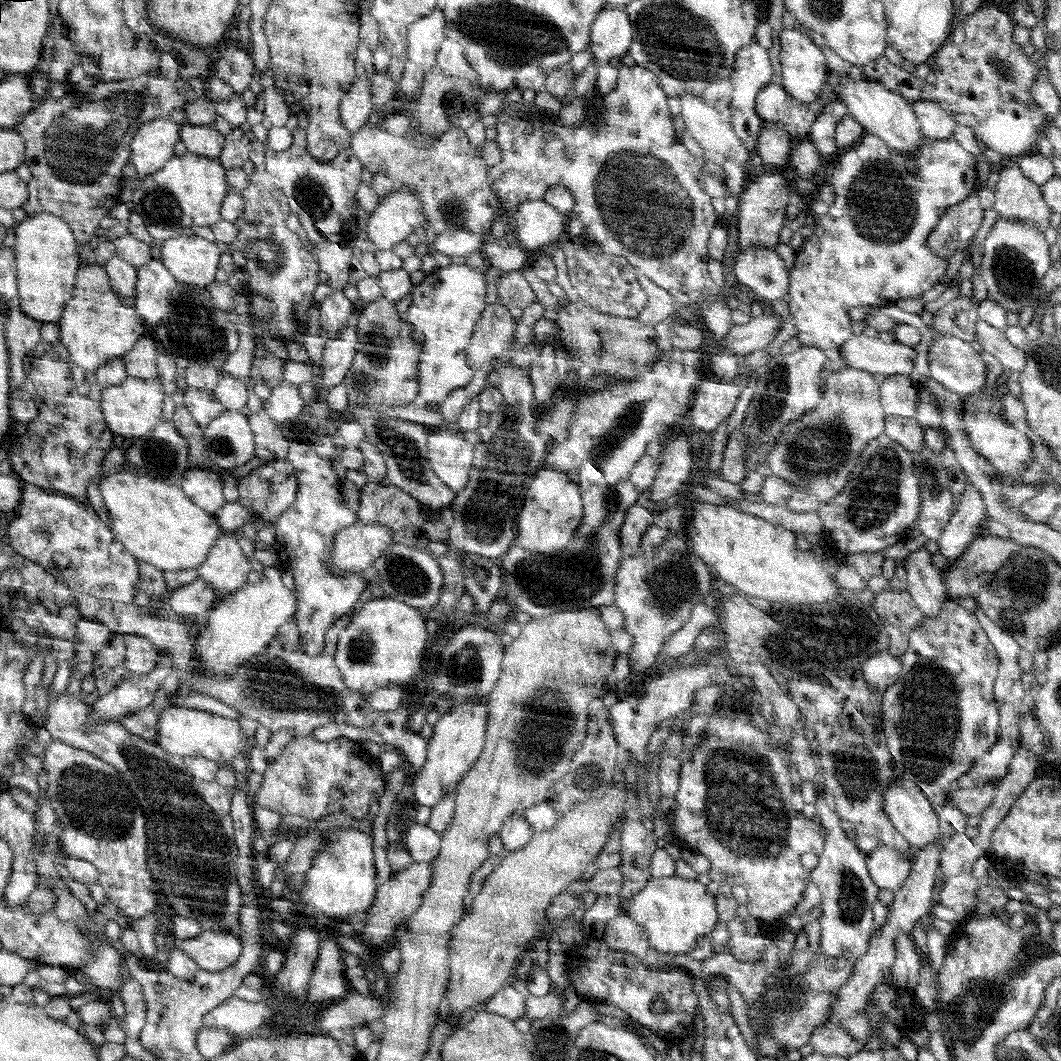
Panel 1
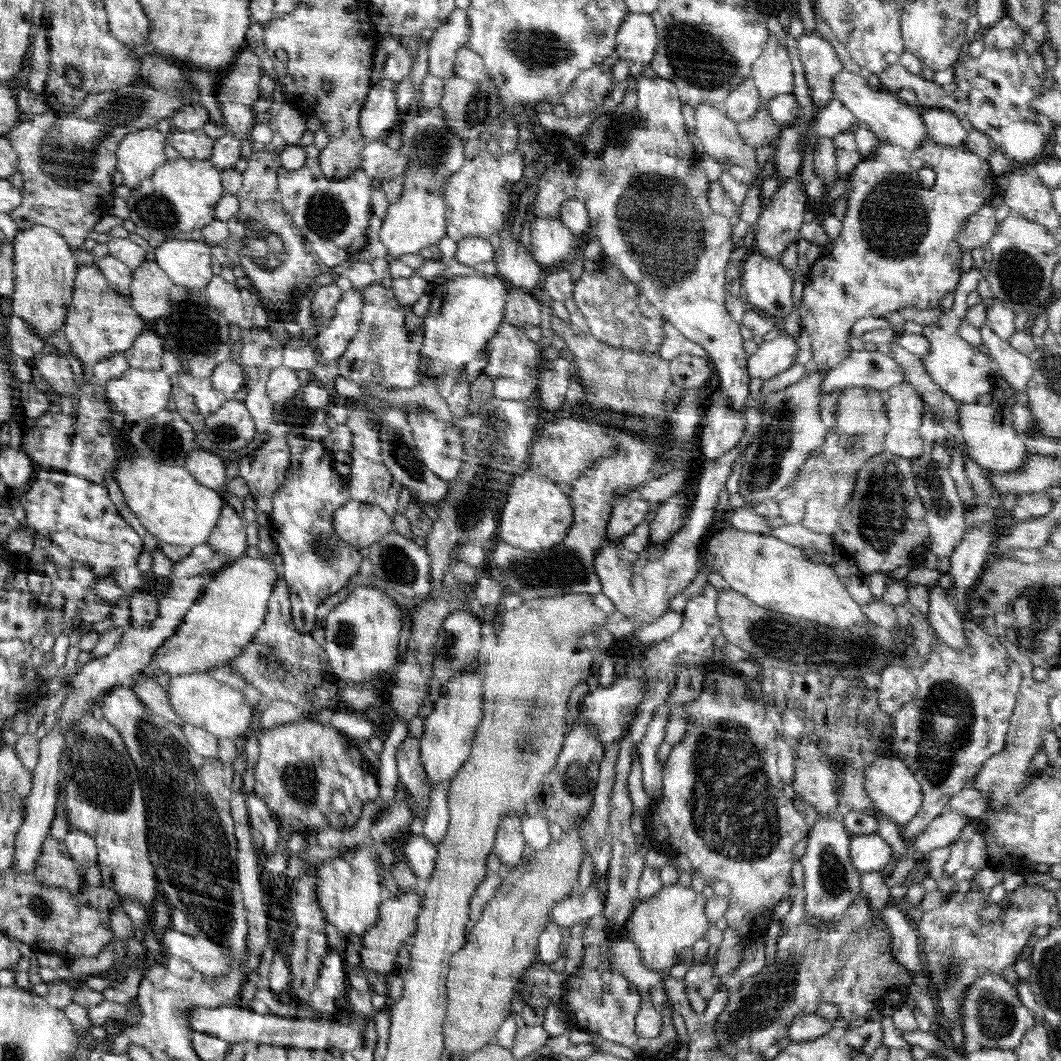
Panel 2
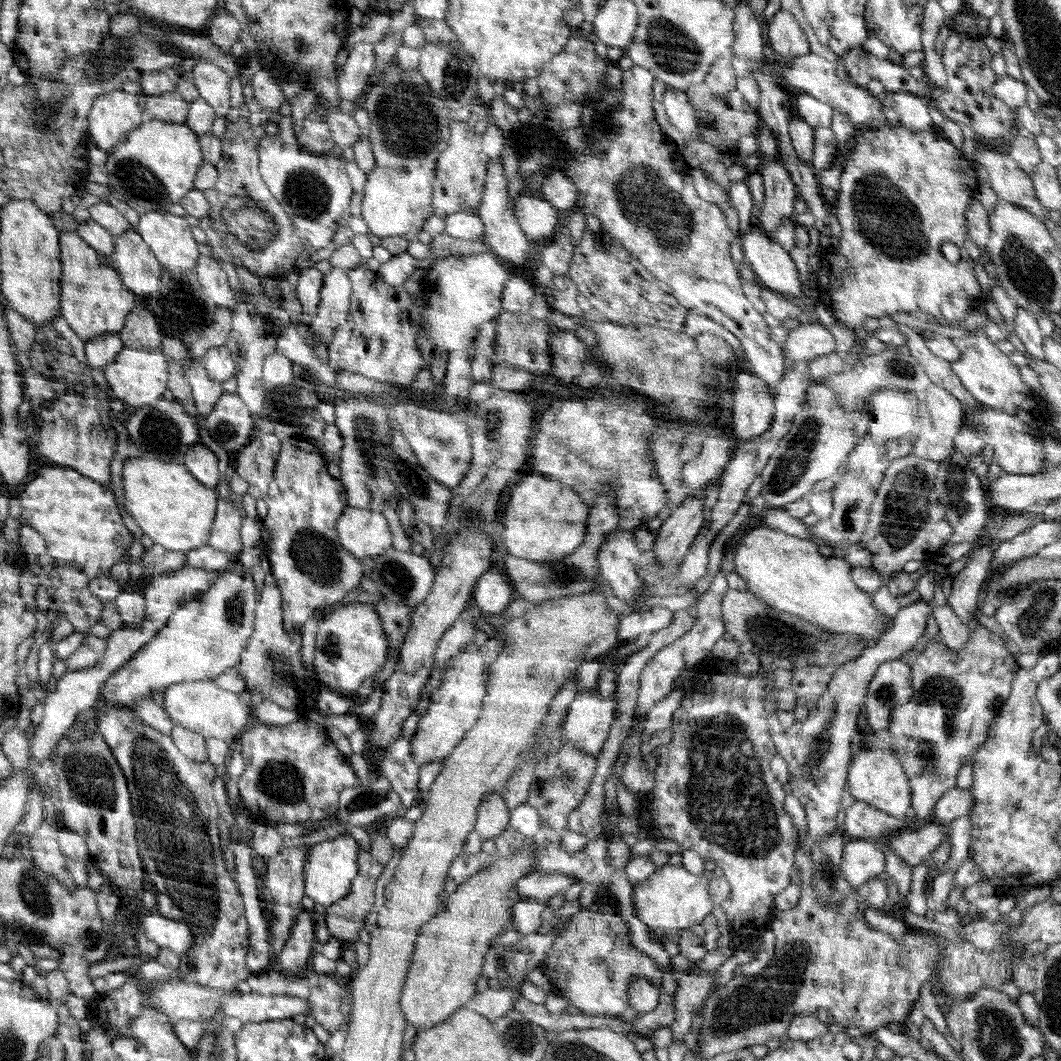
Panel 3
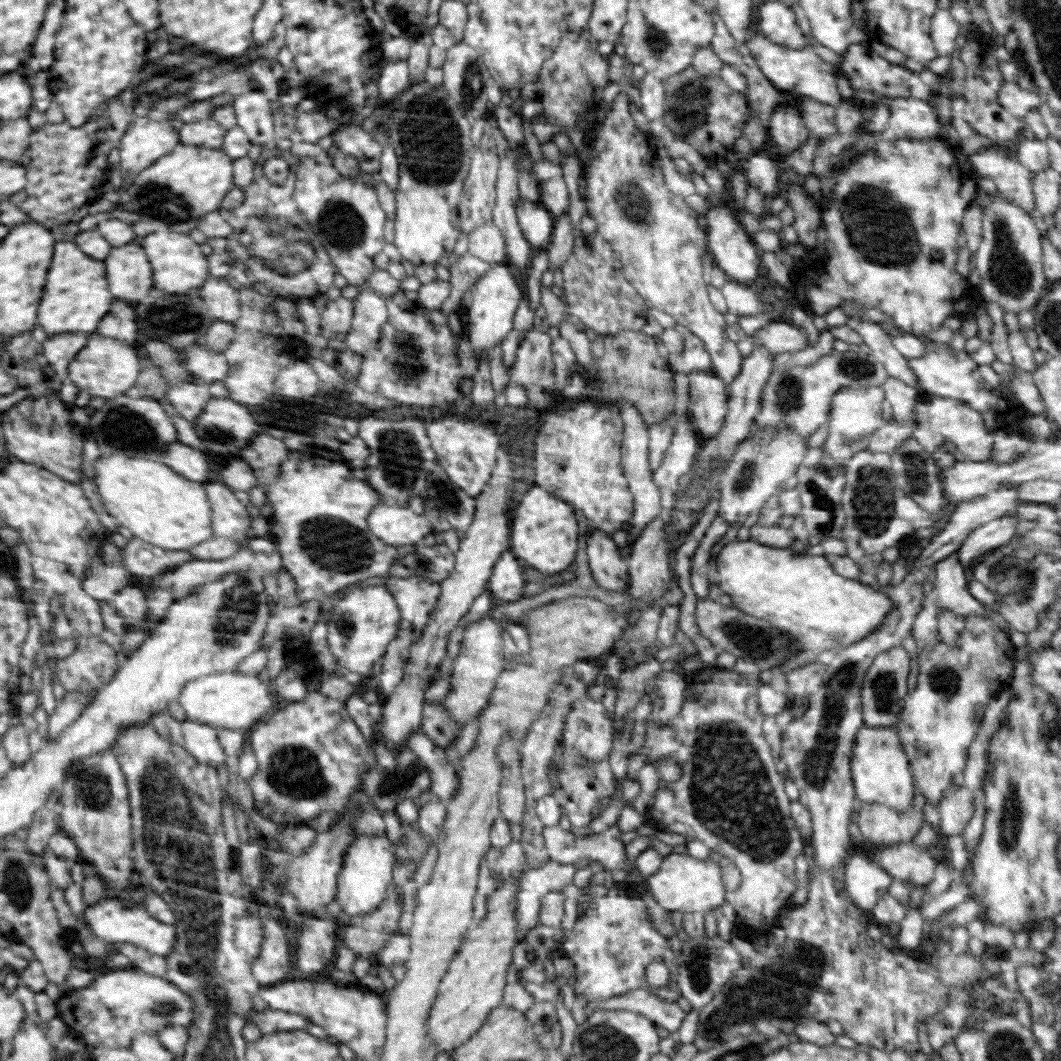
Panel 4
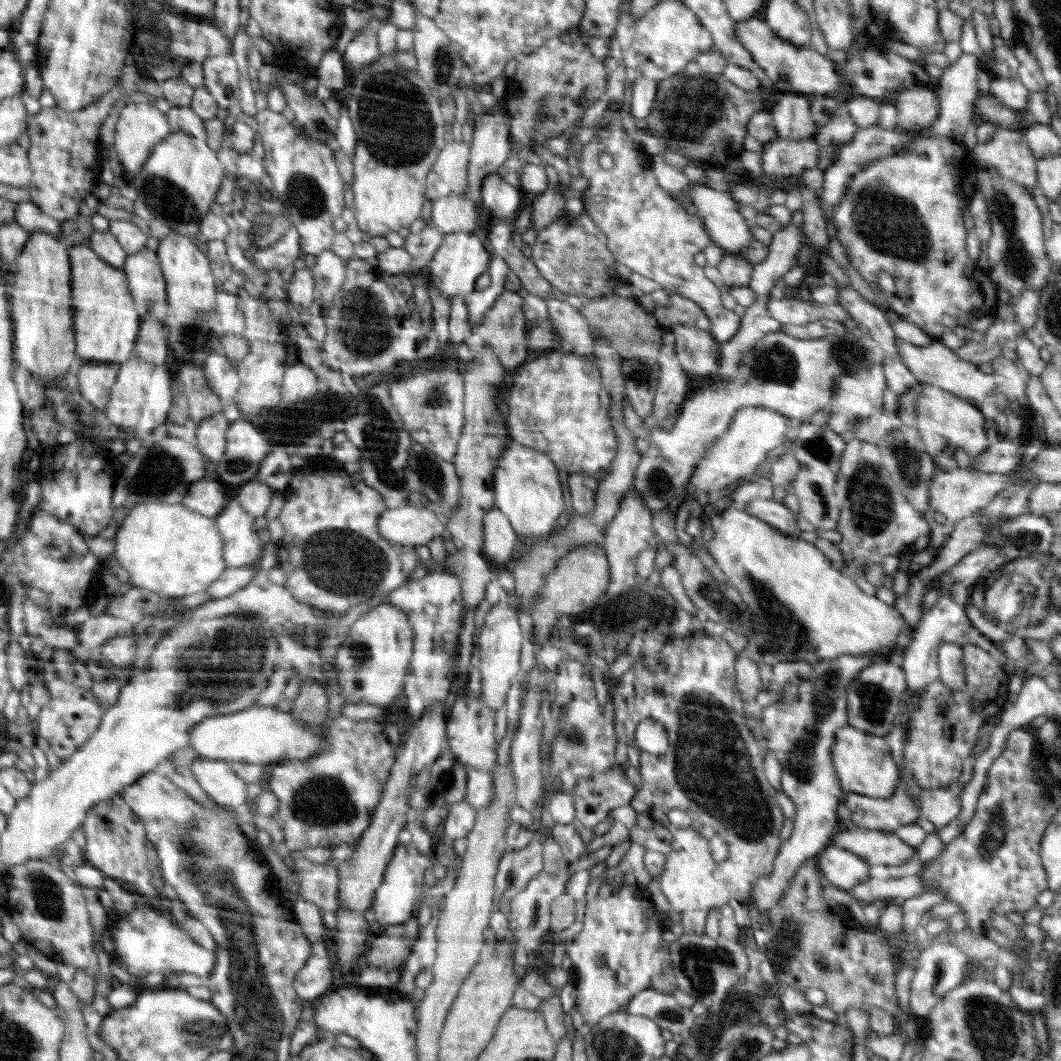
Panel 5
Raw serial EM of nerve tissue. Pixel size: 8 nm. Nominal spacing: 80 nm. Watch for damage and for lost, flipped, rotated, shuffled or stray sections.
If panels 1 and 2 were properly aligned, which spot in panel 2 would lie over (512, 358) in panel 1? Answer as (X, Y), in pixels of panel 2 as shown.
(522, 382)

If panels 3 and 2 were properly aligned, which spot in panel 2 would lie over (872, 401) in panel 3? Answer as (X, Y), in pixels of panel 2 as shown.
(837, 401)

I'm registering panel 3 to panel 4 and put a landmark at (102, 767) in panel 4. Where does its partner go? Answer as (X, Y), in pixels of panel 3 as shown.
(101, 761)

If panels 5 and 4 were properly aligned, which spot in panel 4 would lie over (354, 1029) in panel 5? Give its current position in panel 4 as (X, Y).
(319, 1018)

